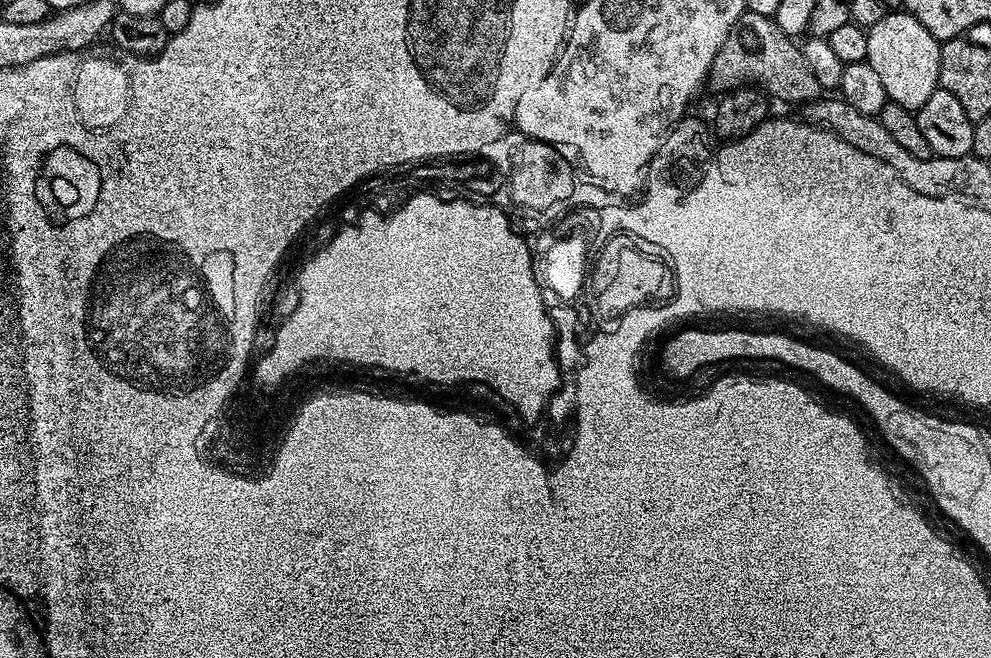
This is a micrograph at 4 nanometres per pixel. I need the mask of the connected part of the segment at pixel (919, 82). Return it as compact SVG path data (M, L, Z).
M907 10L889 11L876 25L867 29L867 33L867 61L882 81L882 86L886 89L889 101L913 110L920 108L922 102L926 102L926 98L930 98L930 94L934 94L934 90L940 87L941 41L935 40L930 34L930 30L926 30L926 26L922 26L922 22L918 22Z

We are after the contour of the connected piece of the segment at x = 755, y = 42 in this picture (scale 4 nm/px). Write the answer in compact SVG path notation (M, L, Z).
M747 10L741 14L738 23L730 30L726 42L722 42L722 50L718 50L710 66L706 84L709 89L712 87L718 92L717 94L725 94L745 86L759 86L773 101L781 100L784 104L797 104L797 106L811 104L813 100L819 100L822 96L818 78L814 78L809 64L806 63L803 47L779 28L775 18Z

